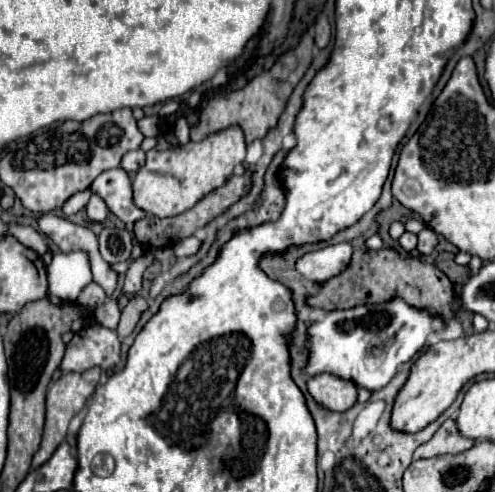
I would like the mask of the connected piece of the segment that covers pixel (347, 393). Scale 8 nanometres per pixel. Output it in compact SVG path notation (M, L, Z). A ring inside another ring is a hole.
M329 373L311 377L307 381L309 395L329 411L345 411L355 405L357 387L349 385L349 381L341 381Z

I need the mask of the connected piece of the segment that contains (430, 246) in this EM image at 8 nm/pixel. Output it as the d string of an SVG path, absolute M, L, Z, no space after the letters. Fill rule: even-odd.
M423 229L417 237L419 237L417 251L419 251L421 255L429 255L429 253L435 249L435 245L437 245L437 235L435 235L435 231L433 231L433 229Z

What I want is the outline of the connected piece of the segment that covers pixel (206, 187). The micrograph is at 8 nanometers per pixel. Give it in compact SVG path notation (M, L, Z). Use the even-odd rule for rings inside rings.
M229 127L209 135L201 143L189 141L183 147L147 153L147 163L133 179L133 201L145 213L155 217L173 217L189 211L201 197L225 185L233 173L245 163L245 137L239 127Z

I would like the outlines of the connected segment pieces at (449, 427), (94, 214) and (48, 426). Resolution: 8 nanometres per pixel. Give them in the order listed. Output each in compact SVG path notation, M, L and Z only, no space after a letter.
M447 419L447 421L439 427L439 431L437 431L427 443L423 443L423 445L417 447L413 459L427 459L427 457L449 455L449 453L455 455L455 453L461 453L461 451L465 451L465 449L469 449L469 447L473 447L473 445L475 445L475 441L469 441L469 439L461 437L461 435L457 433L455 421Z
M91 195L89 205L87 205L87 217L89 217L91 221L99 221L99 223L101 223L101 221L105 221L107 213L109 213L109 209L107 209L105 201L103 201L99 195Z
M89 369L89 371L85 371L85 373L63 373L63 375L51 385L51 389L47 391L45 433L43 433L43 439L41 439L41 447L39 447L39 451L35 453L35 457L33 457L31 469L39 469L39 467L55 453L55 449L59 447L59 443L61 443L61 441L65 439L65 435L67 435L67 429L69 429L71 419L83 409L83 405L87 403L87 399L95 393L97 383L99 383L99 375L101 375L101 369Z

